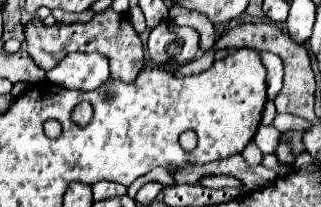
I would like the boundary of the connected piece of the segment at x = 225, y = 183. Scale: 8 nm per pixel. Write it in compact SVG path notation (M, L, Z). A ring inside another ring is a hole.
M204 176L198 184L206 188L242 188L244 190L244 184L234 176Z

